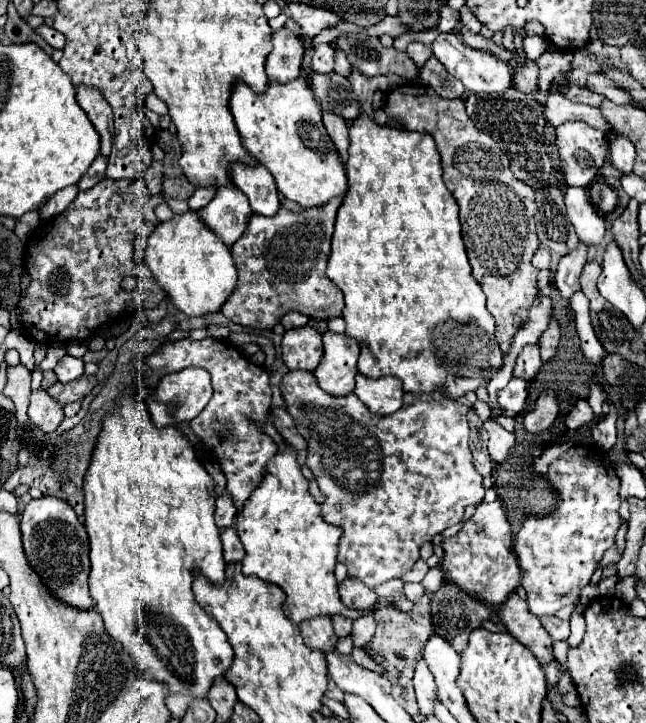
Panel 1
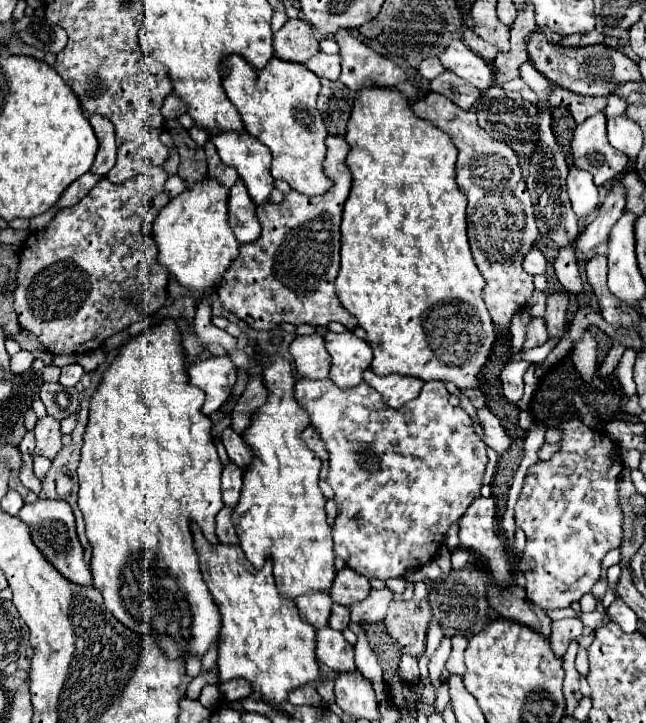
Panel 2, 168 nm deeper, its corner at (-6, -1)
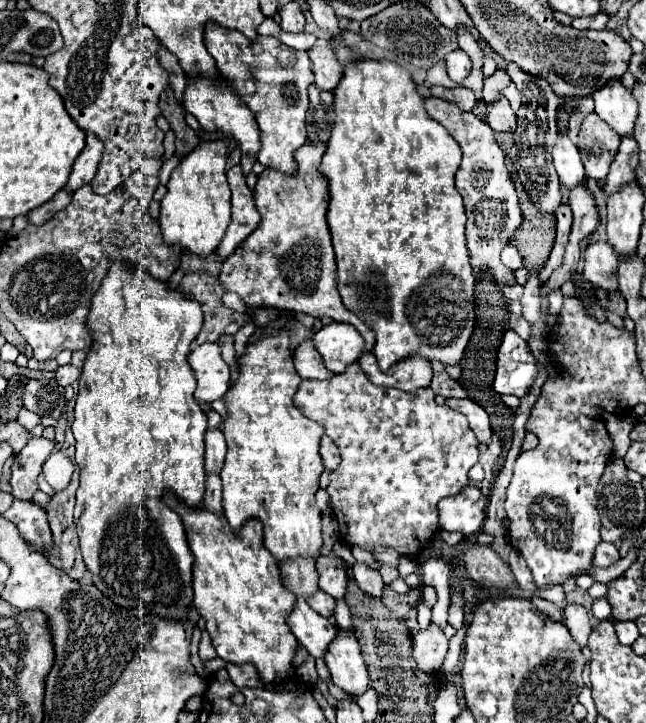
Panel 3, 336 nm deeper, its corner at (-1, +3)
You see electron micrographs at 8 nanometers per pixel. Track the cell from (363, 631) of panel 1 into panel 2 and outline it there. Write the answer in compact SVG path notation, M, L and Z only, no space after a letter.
M387 587L381 589L381 591L371 589L371 595L365 601L355 603L351 607L351 621L359 623L359 625L383 621L389 601L391 601L391 591Z

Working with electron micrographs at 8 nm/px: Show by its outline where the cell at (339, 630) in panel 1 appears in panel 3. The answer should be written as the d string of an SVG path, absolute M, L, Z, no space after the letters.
M318 591L318 593L310 595L306 601L308 601L308 605L310 605L316 613L320 613L322 617L332 617L332 609L334 609L334 605L336 605L336 599L330 597L328 593Z

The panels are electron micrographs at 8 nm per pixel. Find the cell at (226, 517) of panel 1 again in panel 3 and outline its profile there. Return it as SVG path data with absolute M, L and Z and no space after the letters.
M218 427L208 429L206 437L204 437L204 443L206 443L206 451L204 451L204 463L206 465L204 467L208 471L220 473L224 457L226 457L226 441L224 441L222 431Z

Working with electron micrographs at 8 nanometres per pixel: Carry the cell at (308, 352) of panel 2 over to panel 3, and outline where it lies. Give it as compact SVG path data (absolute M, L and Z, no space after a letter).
M304 341L296 349L296 353L294 353L294 367L296 367L296 373L302 379L330 379L334 375L334 373L330 373L324 367L322 357L316 351L316 347L314 347L312 341Z

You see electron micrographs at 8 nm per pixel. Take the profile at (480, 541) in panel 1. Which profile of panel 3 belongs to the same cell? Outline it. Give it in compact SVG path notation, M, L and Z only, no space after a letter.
M466 487L454 497L444 497L438 503L440 529L460 531L466 537L478 533L486 517L486 505L486 497L476 487Z

